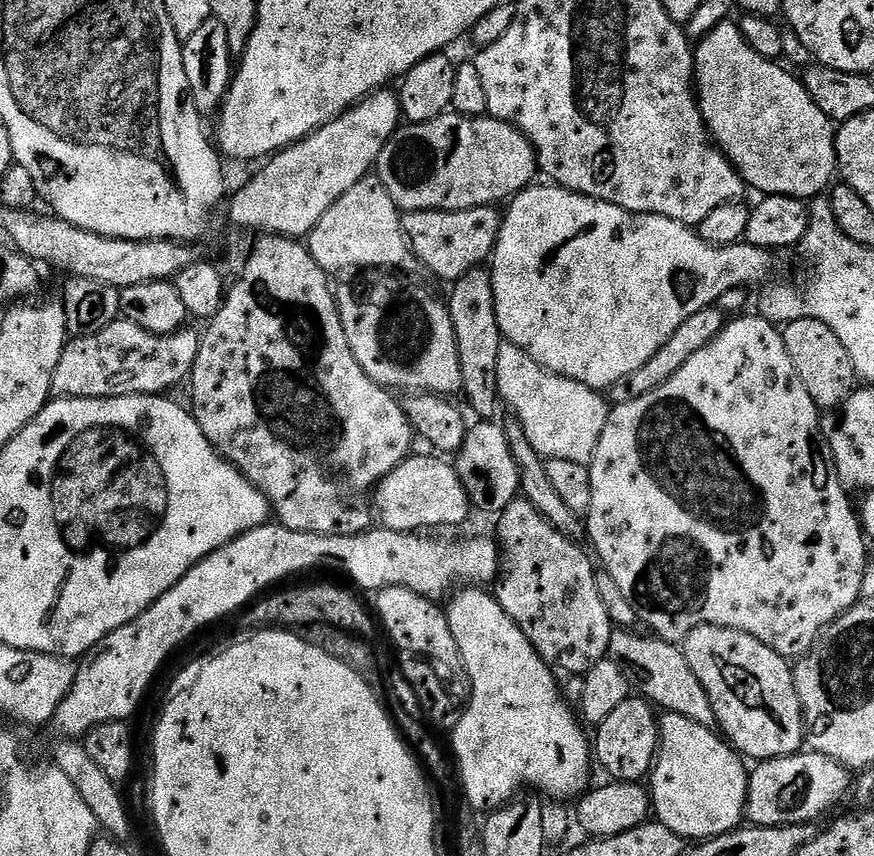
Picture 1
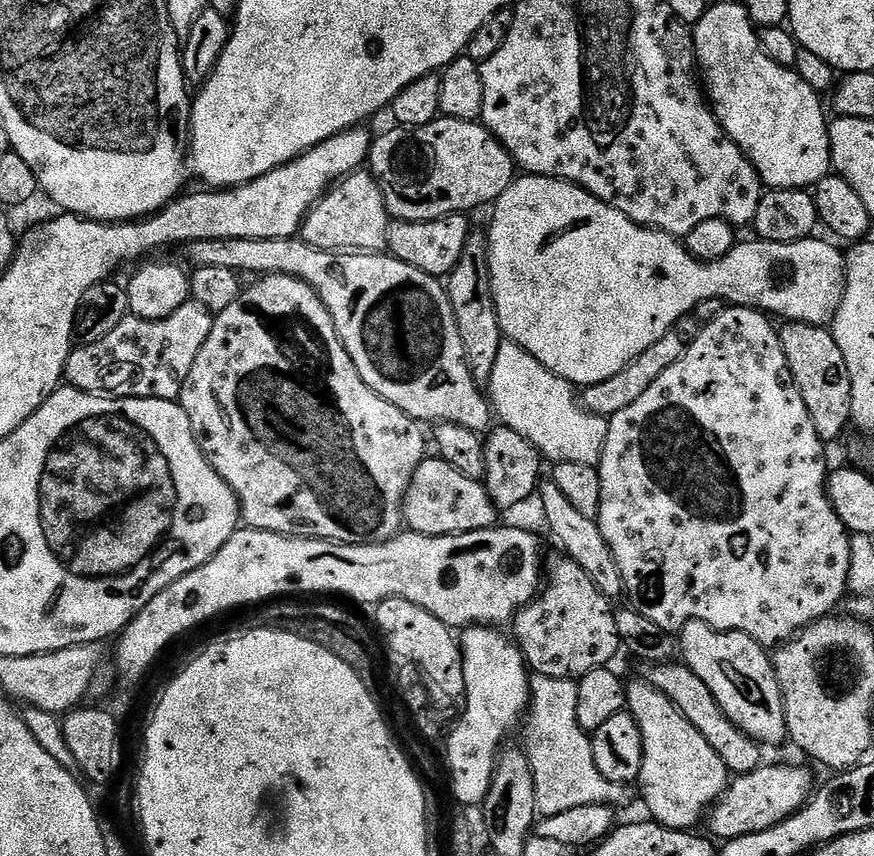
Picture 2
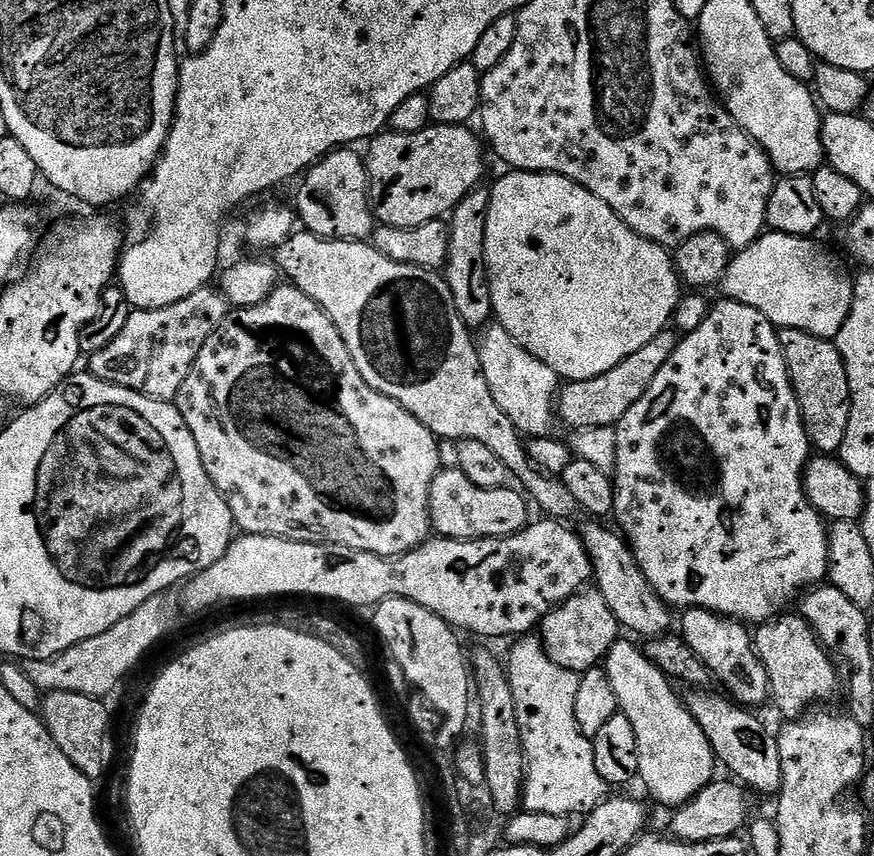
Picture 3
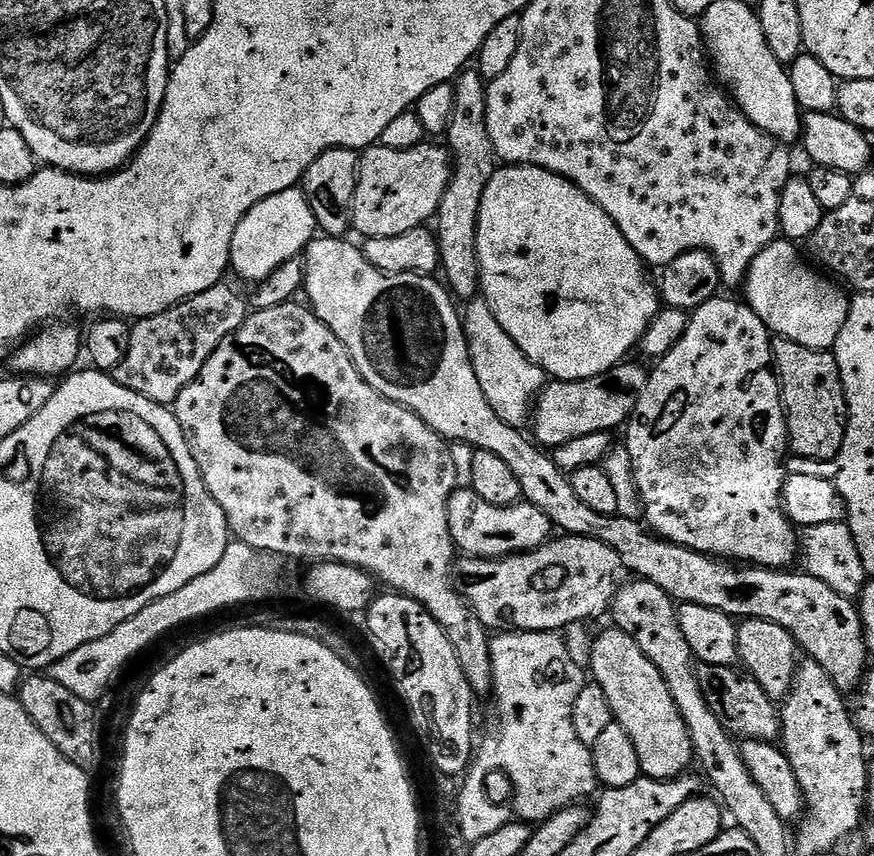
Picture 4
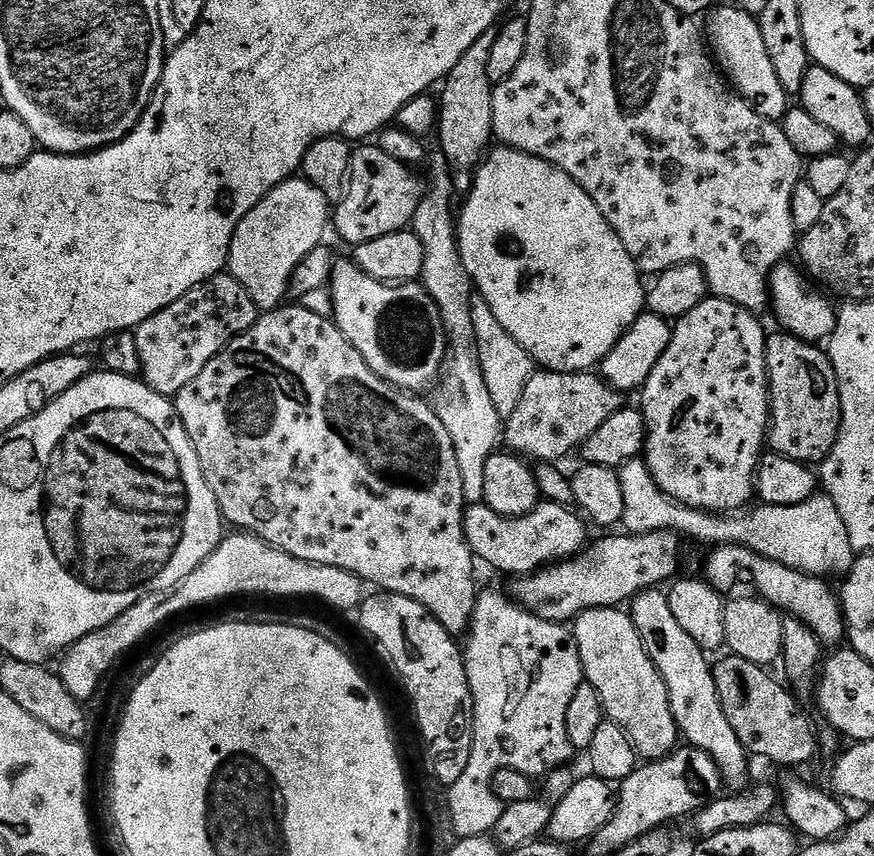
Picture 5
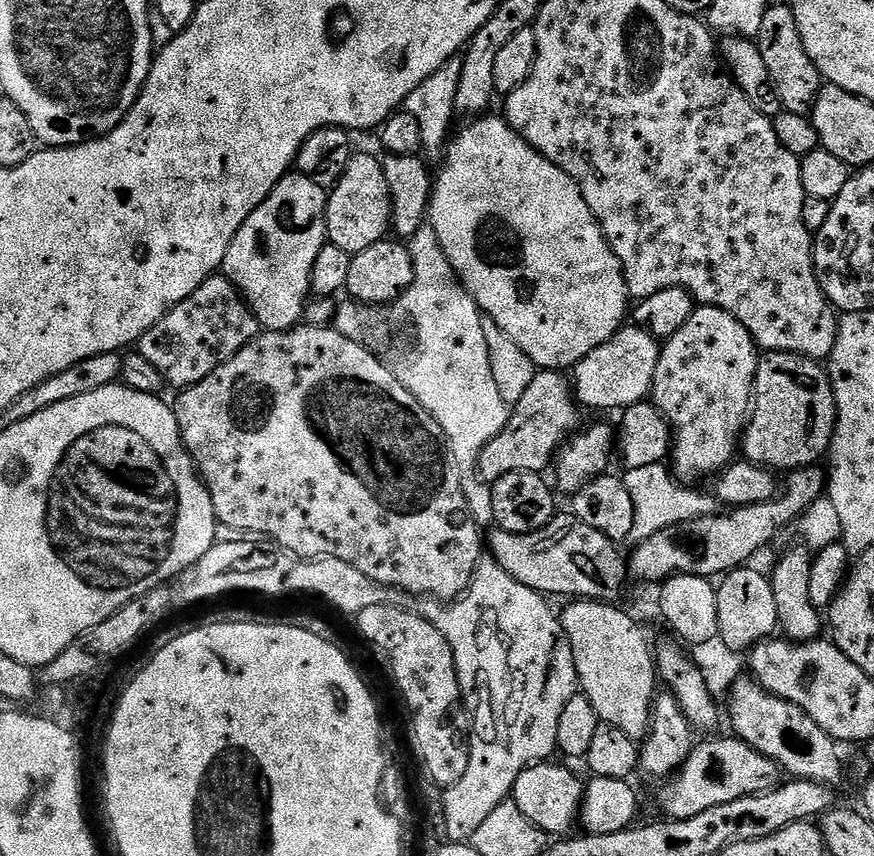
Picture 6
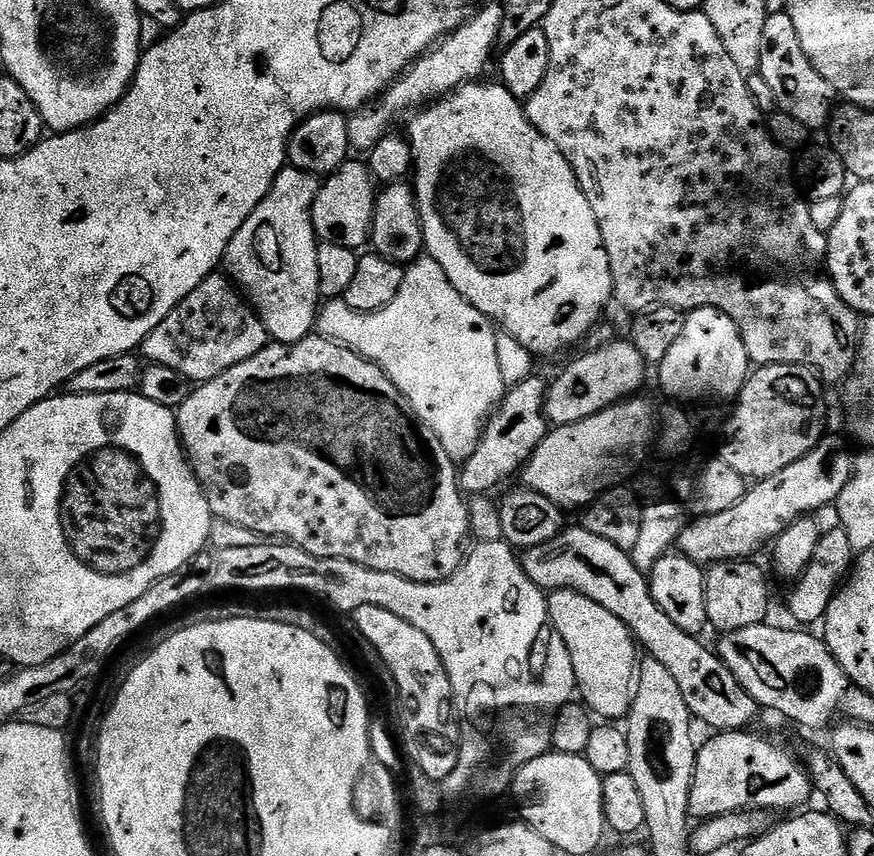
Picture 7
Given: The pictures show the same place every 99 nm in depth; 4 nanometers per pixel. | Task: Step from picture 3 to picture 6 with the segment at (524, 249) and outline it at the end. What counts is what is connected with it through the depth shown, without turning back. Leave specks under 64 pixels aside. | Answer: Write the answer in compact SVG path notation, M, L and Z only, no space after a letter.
M484 114L465 123L468 125L449 139L444 159L439 165L440 173L437 171L434 176L432 200L428 203L430 227L434 230L450 266L454 266L461 285L474 298L481 313L487 319L493 320L506 335L514 338L514 343L536 363L537 369L572 370L578 362L582 362L582 358L586 358L586 354L590 354L590 350L602 346L602 342L606 342L615 332L620 331L625 323L630 312L630 297L624 281L624 271L620 260L610 250L590 206L586 206L586 198L581 194L579 186L561 168L554 166L554 162L550 162L541 152L531 148L508 125L503 115L492 115Z

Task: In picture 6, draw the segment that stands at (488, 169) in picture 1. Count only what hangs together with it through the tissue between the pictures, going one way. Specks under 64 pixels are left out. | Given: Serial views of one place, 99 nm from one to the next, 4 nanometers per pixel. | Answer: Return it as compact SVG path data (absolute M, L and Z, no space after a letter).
M357 151L346 166L342 178L327 193L325 230L327 243L349 254L373 248L389 235L392 227L392 203L384 177L384 165L368 152Z

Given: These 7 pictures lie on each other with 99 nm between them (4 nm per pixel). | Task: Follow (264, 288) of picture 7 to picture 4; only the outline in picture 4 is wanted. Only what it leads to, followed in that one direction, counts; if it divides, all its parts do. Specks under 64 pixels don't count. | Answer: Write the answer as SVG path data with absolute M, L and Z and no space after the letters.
M297 187L290 190L282 191L281 194L271 195L270 198L264 199L258 205L254 206L250 213L238 224L234 232L234 241L231 242L231 269L237 274L250 281L250 284L257 284L266 279L286 263L299 257L309 242L315 239L318 230L316 216L313 214L304 192Z

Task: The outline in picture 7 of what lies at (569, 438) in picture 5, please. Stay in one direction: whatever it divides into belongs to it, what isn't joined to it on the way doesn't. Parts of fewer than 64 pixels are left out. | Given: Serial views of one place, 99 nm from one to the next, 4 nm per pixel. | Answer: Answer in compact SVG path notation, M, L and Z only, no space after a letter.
M533 374L528 379L511 385L505 391L499 408L492 413L478 446L470 458L463 461L458 472L461 492L469 497L491 493L491 488L499 486L516 472L519 473L528 460L538 450L538 446L550 431L548 417L544 414L545 381Z

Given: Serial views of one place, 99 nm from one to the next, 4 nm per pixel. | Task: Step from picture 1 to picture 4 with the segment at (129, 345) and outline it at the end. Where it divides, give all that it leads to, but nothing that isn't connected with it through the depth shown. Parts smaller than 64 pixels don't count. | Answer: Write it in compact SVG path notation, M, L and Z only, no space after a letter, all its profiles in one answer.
M221 282L162 314L135 321L130 334L130 350L126 350L126 358L116 367L115 380L126 386L126 390L150 398L150 402L175 405L178 394L198 378L210 354L240 329L250 314L246 300L245 304L228 282Z

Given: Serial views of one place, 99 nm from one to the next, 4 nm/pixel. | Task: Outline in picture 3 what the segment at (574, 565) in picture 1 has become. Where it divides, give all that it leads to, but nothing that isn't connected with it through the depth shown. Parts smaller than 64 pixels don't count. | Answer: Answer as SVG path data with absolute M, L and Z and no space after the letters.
M595 590L577 592L564 604L559 604L545 620L538 625L538 639L543 644L550 662L558 662L562 670L586 673L591 668L603 665L609 650L621 639L622 629L614 618L606 598Z

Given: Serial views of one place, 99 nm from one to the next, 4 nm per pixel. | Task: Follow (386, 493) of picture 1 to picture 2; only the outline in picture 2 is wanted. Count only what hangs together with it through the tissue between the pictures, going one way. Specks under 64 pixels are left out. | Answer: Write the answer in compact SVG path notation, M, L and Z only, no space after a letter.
M425 458L418 466L404 499L404 524L427 536L449 536L491 528L497 523L498 509L479 480L466 478L442 458Z

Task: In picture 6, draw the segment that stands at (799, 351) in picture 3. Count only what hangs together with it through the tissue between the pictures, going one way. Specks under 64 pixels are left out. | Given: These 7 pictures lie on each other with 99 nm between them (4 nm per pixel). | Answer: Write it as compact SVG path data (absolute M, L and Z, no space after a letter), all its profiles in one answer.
M770 352L759 357L756 381L752 383L750 411L742 433L743 459L780 474L794 472L798 468L810 468L819 465L827 457L835 429L836 399L832 381L823 363L793 352Z

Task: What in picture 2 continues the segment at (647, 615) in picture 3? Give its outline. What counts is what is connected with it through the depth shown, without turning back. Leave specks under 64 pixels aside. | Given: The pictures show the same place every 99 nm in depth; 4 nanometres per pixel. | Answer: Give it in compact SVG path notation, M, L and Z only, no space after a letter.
M550 478L541 479L538 485L538 500L540 496L540 508L544 511L544 520L552 531L554 539L560 543L559 551L569 556L586 574L590 574L590 582L602 590L602 594L609 598L616 598L616 595L625 591L624 579L618 570L618 562L614 560L614 554L602 536L599 523L593 517L581 514L569 500L562 495L562 490Z

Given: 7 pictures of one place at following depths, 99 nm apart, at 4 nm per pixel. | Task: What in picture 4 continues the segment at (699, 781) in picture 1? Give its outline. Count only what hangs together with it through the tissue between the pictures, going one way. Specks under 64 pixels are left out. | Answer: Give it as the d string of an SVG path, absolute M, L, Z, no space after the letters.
M608 626L608 629L597 638L592 644L592 672L590 668L591 679L598 685L602 686L607 700L610 702L610 710L615 723L622 726L622 730L626 730L626 734L630 734L630 742L634 742L634 750L638 750L638 762L640 763L640 771L649 780L673 780L676 776L683 776L689 771L688 767L693 767L694 753L692 750L692 739L686 730L686 722L682 722L682 714L678 710L678 706L674 702L674 698L670 694L670 686L666 686L666 682L662 678L662 674L658 670L658 666L654 666L654 662L650 662L650 658L646 658L646 654L642 654L642 646L638 646L638 642L634 642L634 638L630 638L630 634L623 632L621 628Z

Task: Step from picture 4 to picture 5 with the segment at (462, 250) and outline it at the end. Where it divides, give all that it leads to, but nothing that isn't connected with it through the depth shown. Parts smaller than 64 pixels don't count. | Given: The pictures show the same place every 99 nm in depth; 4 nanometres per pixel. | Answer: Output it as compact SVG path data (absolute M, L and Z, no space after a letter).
M494 35L483 36L466 52L447 80L443 81L438 95L438 150L446 158L453 173L475 173L484 163L486 153L493 143L494 85L490 82L490 46L494 46Z

